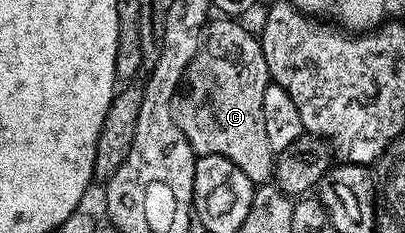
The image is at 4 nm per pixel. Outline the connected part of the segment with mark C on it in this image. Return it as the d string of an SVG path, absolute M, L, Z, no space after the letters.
M219 19L223 21L212 20L205 30L203 43L200 45L195 58L189 63L185 79L180 81L174 90L171 99L171 110L173 111L173 119L177 123L177 127L181 127L181 131L185 135L185 139L190 143L191 149L196 155L221 155L225 159L229 159L233 163L237 163L237 167L241 167L241 171L245 171L245 175L250 179L252 185L258 187L268 184L275 176L275 155L273 147L269 147L269 139L265 136L265 111L261 111L261 103L265 100L265 87L269 84L269 74L267 64L265 63L265 55L263 54L263 46L260 38L255 37L246 29L245 26L239 25L235 19Z

